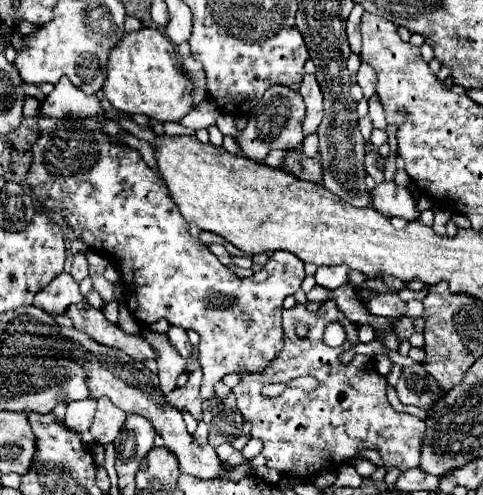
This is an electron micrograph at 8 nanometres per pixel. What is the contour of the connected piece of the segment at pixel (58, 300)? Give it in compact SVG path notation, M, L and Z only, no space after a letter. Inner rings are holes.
M62 272L60 277L52 279L50 285L46 285L36 295L34 305L46 313L60 315L68 305L80 303L80 301L82 301L82 293L78 289L78 283L72 279L70 273Z

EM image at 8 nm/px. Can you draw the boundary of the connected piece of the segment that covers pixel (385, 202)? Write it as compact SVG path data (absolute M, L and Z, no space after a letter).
M384 181L370 195L372 207L386 217L402 217L406 221L416 221L420 217L420 211L416 209L416 199L402 185Z

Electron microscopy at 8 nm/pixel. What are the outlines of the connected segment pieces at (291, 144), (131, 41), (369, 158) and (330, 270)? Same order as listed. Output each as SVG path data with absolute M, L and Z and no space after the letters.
M278 85L268 89L268 93L264 93L260 105L252 109L246 129L240 131L234 139L240 145L240 153L244 157L262 163L272 149L296 149L302 143L302 129L300 129L302 121L304 121L304 101L300 93Z
M142 27L136 33L126 33L124 41L112 49L108 63L108 79L104 83L104 97L122 113L142 113L156 121L180 121L194 107L194 83L182 67L174 43L158 29Z
M372 153L366 155L366 173L368 173L376 183L382 183L382 181L384 181L384 171L378 167L376 157L374 157Z
M340 265L340 267L318 267L314 277L316 277L316 283L320 287L338 289L348 281L348 269L344 269L344 265Z

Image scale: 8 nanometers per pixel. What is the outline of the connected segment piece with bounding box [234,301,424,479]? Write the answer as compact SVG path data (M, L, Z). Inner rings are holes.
M334 301L322 303L322 307L316 313L310 313L306 305L294 305L292 309L282 311L284 321L284 349L280 357L264 369L264 373L244 373L238 387L234 387L234 395L238 399L238 409L242 411L242 417L252 423L252 437L258 437L264 441L264 457L268 459L268 467L280 471L284 477L294 479L312 479L320 471L338 471L346 459L356 455L362 449L376 449L382 455L384 467L398 467L400 471L418 467L420 463L420 445L424 437L424 421L408 415L408 413L396 413L392 405L386 399L386 377L378 375L374 369L372 357L356 355L350 365L340 365L338 355L344 353L348 347L358 343L358 327L350 323L334 305ZM306 321L310 325L310 335L306 339L298 339L294 333L294 323ZM338 321L346 329L346 343L338 349L332 349L324 343L324 329L328 323ZM300 375L314 375L318 379L318 387L310 393L294 387L286 387L282 395L274 399L266 399L260 391L266 383L290 383L294 377Z

